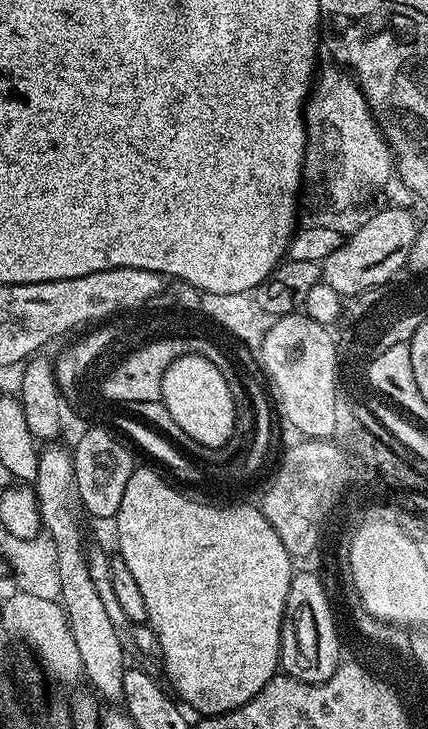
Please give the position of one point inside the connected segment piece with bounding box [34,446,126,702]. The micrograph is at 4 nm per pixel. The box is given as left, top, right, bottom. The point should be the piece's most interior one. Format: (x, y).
(102, 652)

